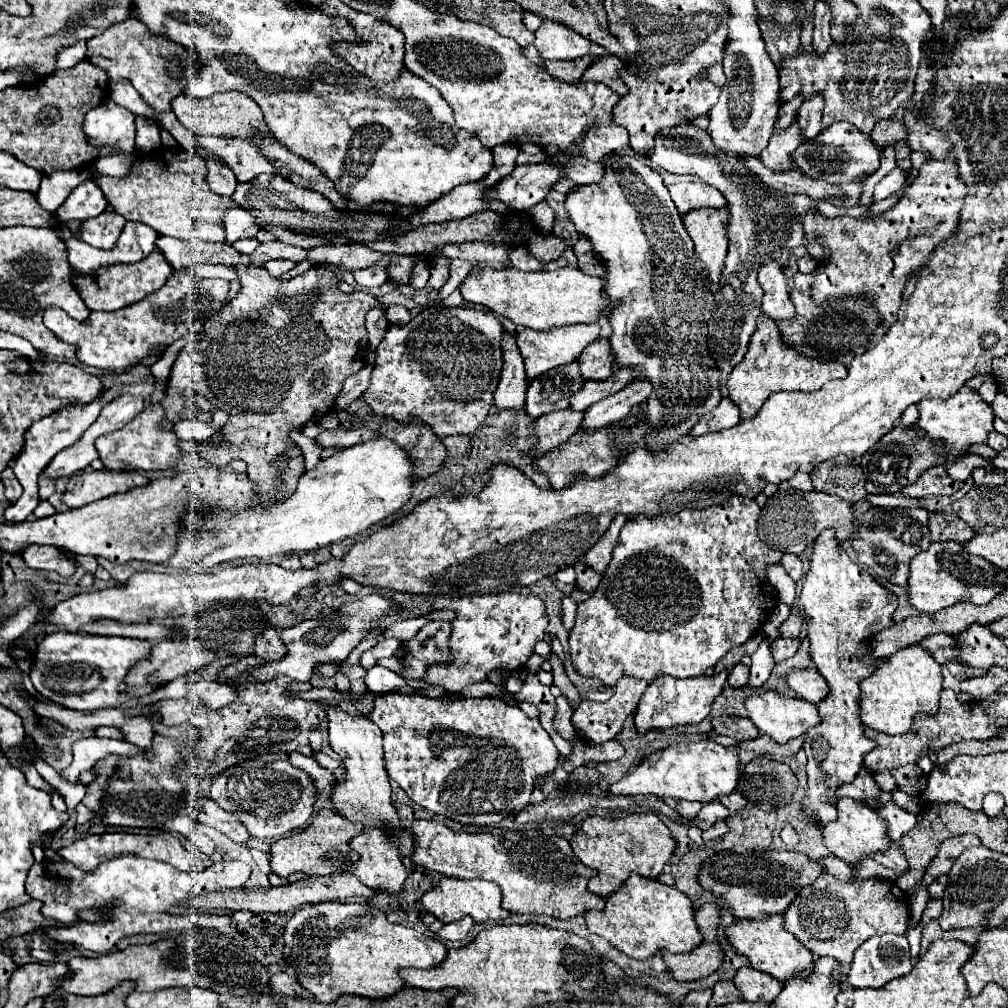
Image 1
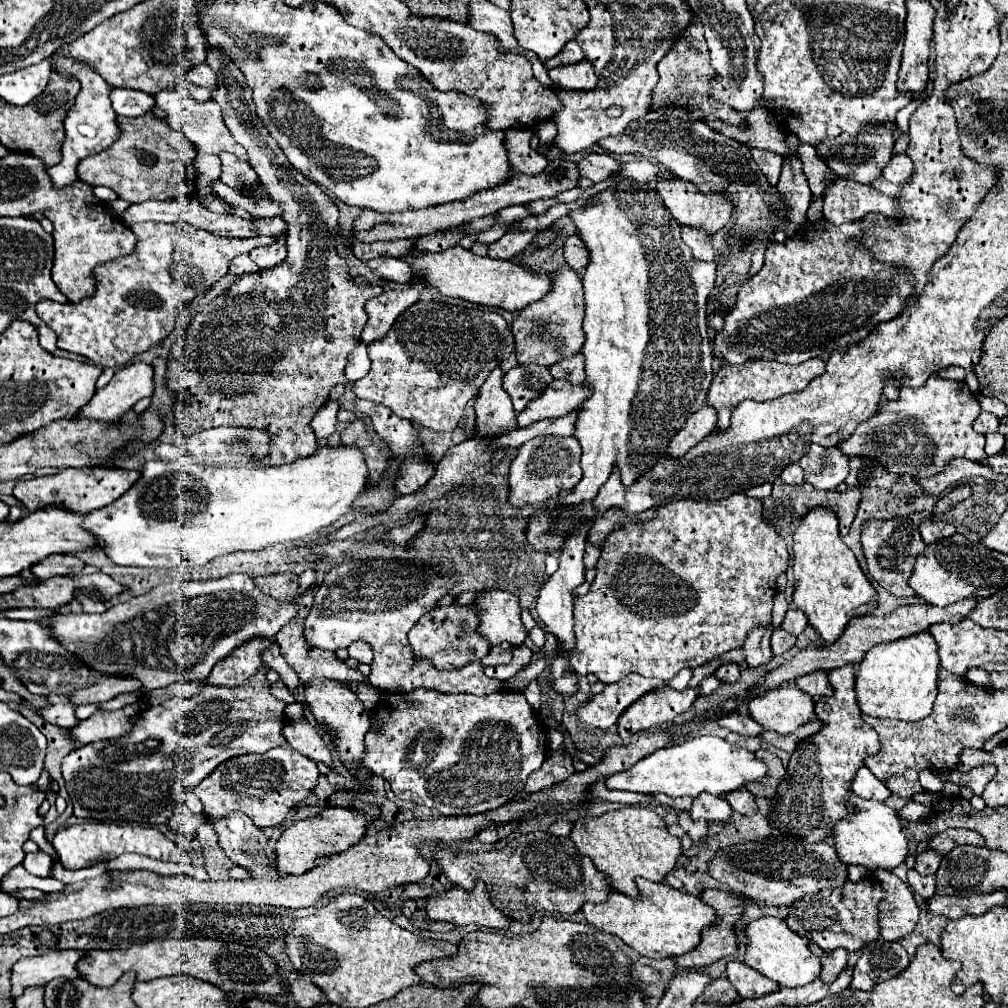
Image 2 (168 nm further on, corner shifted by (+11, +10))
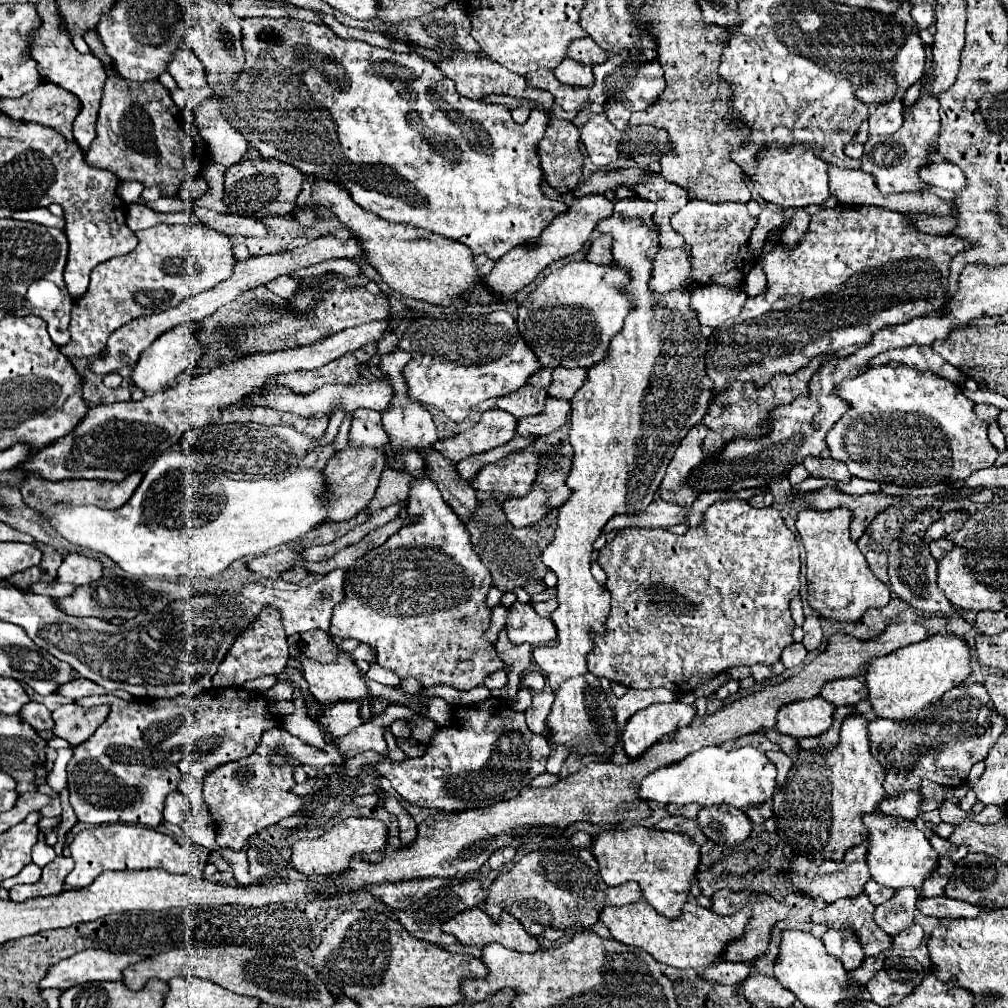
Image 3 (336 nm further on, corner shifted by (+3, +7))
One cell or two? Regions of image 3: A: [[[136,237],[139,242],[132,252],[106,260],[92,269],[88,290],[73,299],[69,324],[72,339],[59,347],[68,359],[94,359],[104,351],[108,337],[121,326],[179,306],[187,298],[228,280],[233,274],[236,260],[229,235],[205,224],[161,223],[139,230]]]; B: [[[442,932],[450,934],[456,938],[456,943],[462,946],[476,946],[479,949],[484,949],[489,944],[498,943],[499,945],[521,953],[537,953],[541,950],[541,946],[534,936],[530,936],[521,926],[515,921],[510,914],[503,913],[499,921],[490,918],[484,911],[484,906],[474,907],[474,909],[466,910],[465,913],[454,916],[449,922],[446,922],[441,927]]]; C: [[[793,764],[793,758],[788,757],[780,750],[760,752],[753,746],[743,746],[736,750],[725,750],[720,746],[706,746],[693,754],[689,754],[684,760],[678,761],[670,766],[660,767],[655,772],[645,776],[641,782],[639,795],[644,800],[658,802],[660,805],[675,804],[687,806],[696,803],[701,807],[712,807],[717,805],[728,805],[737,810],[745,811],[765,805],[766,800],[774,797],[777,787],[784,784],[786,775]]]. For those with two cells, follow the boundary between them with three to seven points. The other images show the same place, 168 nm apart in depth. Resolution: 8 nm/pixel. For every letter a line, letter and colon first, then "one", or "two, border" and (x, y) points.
A: one
B: one
C: two, border (765, 752), (765, 755), (776, 769), (777, 786)

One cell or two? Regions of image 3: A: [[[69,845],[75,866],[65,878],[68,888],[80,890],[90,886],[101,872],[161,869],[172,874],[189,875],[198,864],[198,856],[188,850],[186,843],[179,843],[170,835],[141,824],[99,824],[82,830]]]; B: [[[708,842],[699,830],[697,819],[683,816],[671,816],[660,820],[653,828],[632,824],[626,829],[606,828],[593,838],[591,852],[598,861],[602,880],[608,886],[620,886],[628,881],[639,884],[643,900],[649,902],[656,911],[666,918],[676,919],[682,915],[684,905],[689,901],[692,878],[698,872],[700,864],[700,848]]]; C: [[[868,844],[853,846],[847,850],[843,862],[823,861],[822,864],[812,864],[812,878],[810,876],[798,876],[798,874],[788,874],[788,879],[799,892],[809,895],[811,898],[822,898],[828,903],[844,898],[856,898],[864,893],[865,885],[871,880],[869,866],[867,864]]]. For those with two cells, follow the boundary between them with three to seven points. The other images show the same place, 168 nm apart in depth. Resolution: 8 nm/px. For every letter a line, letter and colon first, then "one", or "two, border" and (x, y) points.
A: one
B: two, border (653, 827), (684, 833), (700, 847)
C: one

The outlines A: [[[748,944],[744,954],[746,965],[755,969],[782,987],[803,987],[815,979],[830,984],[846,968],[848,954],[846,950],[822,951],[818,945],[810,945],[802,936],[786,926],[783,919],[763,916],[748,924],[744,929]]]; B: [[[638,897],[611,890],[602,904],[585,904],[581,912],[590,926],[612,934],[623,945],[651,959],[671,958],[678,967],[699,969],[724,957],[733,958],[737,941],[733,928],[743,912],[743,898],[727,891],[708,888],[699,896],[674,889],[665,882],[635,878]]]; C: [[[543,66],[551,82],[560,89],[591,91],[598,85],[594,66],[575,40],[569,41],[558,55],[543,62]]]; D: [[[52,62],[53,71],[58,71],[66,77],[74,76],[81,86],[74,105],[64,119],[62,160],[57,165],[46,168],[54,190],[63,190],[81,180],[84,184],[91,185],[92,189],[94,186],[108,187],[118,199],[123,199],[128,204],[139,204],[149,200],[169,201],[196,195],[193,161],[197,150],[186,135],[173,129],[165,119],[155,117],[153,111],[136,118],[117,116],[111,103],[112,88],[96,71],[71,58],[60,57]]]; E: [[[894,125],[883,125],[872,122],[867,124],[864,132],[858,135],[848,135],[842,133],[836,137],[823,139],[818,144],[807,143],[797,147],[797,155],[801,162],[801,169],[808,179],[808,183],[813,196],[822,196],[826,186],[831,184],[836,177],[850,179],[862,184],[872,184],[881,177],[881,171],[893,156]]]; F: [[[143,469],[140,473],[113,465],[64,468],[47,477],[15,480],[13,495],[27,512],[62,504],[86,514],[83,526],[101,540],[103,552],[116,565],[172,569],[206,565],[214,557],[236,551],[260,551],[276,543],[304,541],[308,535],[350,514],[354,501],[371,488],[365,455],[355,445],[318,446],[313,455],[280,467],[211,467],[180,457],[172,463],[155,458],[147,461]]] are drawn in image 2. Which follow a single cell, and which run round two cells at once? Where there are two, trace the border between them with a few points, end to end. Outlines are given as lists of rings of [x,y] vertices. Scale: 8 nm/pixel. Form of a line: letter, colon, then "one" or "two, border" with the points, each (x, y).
A: two, border (810, 945), (808, 948), (819, 958), (820, 969), (817, 978)
B: two, border (699, 895), (713, 909), (714, 919), (701, 930), (699, 940), (690, 950), (671, 958)
C: two, border (585, 58), (577, 62), (558, 65), (546, 71)
D: two, border (117, 116), (117, 125), (121, 133), (109, 146), (84, 158), (77, 165), (79, 179)
E: two, border (813, 146), (817, 156), (835, 177)
F: two, border (141, 473), (118, 498), (104, 506), (84, 513)

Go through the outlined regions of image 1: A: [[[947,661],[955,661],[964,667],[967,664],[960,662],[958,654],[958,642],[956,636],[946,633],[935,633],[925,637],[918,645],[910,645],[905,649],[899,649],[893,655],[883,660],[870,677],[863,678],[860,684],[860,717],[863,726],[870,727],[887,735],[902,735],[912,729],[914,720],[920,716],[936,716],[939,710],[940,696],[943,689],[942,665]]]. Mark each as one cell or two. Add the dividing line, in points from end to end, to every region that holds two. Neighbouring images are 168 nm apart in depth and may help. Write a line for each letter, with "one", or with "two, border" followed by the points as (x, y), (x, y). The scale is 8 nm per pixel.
A: two, border (918, 644), (925, 648), (941, 665)

